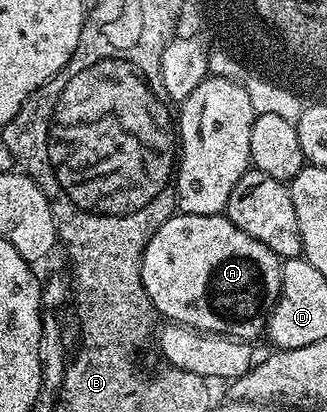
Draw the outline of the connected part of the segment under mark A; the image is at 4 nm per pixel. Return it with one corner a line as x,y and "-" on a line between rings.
178,212
164,224
160,224
160,228
148,240
148,244
142,253
142,283
152,300
155,311
161,317
163,314
163,319
179,322
182,326
200,330
204,334
226,334
230,338
254,340
257,334
261,335
265,331
268,311
274,307
278,299
280,284
282,283
282,263
283,259
275,256
272,248
268,248
264,244
260,244
260,240
248,236
248,232
240,232
240,228
236,228
236,224
232,224
232,220
228,220
225,213
183,214

